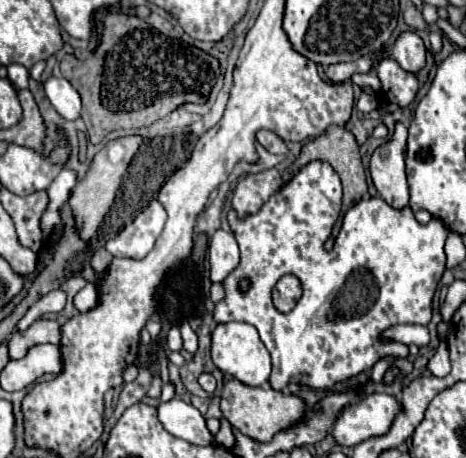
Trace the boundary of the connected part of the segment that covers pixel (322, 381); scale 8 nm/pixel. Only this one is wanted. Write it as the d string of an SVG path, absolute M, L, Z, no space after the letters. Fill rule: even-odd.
M310 161L310 163L308 163L306 167L302 167L280 191L276 191L276 193L262 205L262 209L260 209L256 215L248 215L248 217L242 219L242 217L238 217L238 213L236 213L234 209L230 209L228 215L226 215L226 217L228 217L228 223L230 223L230 229L232 229L232 233L234 233L234 237L236 237L240 249L242 249L242 259L240 259L240 265L222 281L226 295L224 295L224 299L222 299L222 301L216 305L216 309L214 309L214 321L216 321L216 323L246 321L246 323L252 323L252 325L258 329L262 343L266 345L266 349L268 349L270 355L272 355L270 385L272 385L272 389L276 389L276 391L284 391L290 383L306 385L306 387L312 387L312 389L326 389L326 387L332 387L334 383L340 383L340 381L346 381L346 379L350 379L350 377L356 377L358 373L362 373L362 371L366 371L366 369L372 369L372 365L374 365L380 357L386 357L386 355L392 355L392 357L408 357L408 347L406 347L404 343L386 341L386 339L382 337L382 333L384 333L388 327L394 327L394 325L400 325L400 323L404 323L404 325L408 325L408 323L414 323L414 325L428 325L430 319L432 319L432 299L434 299L438 281L440 281L440 277L442 277L442 273L444 273L444 263L446 263L444 241L446 241L446 237L448 237L450 231L444 227L444 223L440 223L440 219L432 219L428 225L420 225L420 223L414 219L410 207L398 211L398 209L390 207L382 197L366 197L366 199L358 201L358 203L346 213L344 225L342 225L340 233L338 233L335 238L334 246L331 250L327 251L324 248L324 241L331 236L332 225L334 225L336 219L339 218L342 190L340 178L336 175L336 171L332 169L330 163L326 163L326 161ZM284 275L294 275L294 277L298 277L300 283L302 283L302 289L304 289L304 293L302 293L298 305L296 305L290 313L286 313L286 315L282 315L282 313L278 313L278 311L274 309L272 297L270 297L272 287L274 287L276 281L278 281L280 277L284 277ZM240 277L250 277L252 285L250 285L250 291L248 291L248 293L238 291L238 281L240 281ZM344 305L372 305L372 307L368 307L364 315L344 317L344 315L340 313L340 311L344 311L344 309L340 309L340 307L344 307Z

